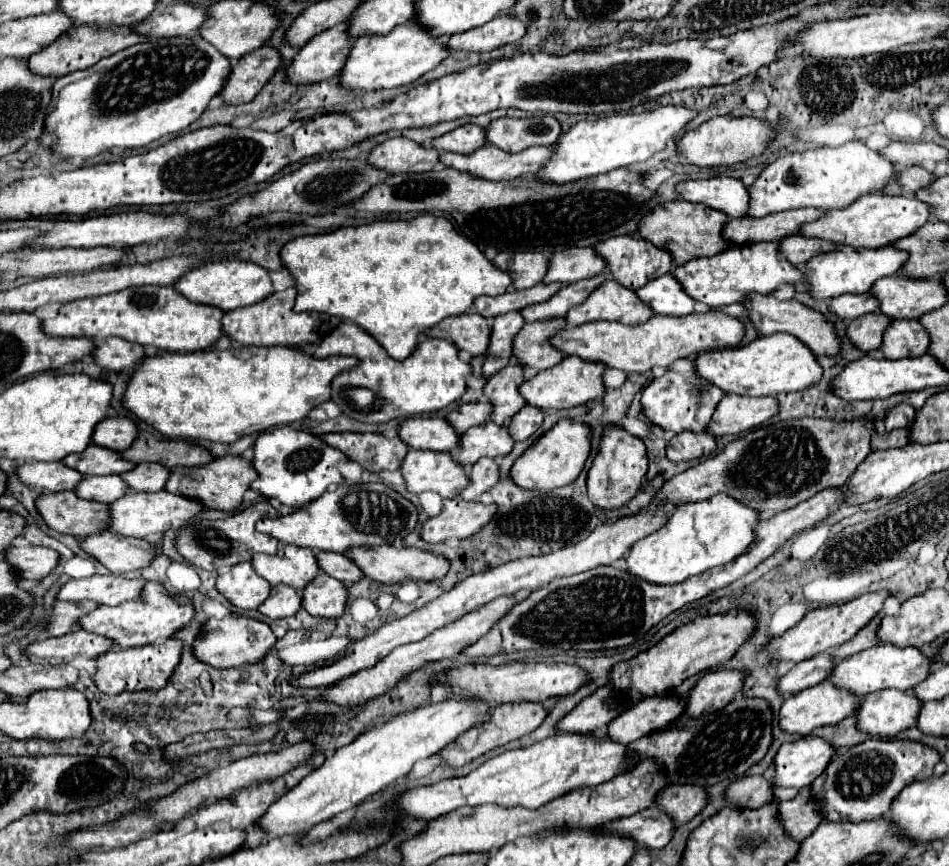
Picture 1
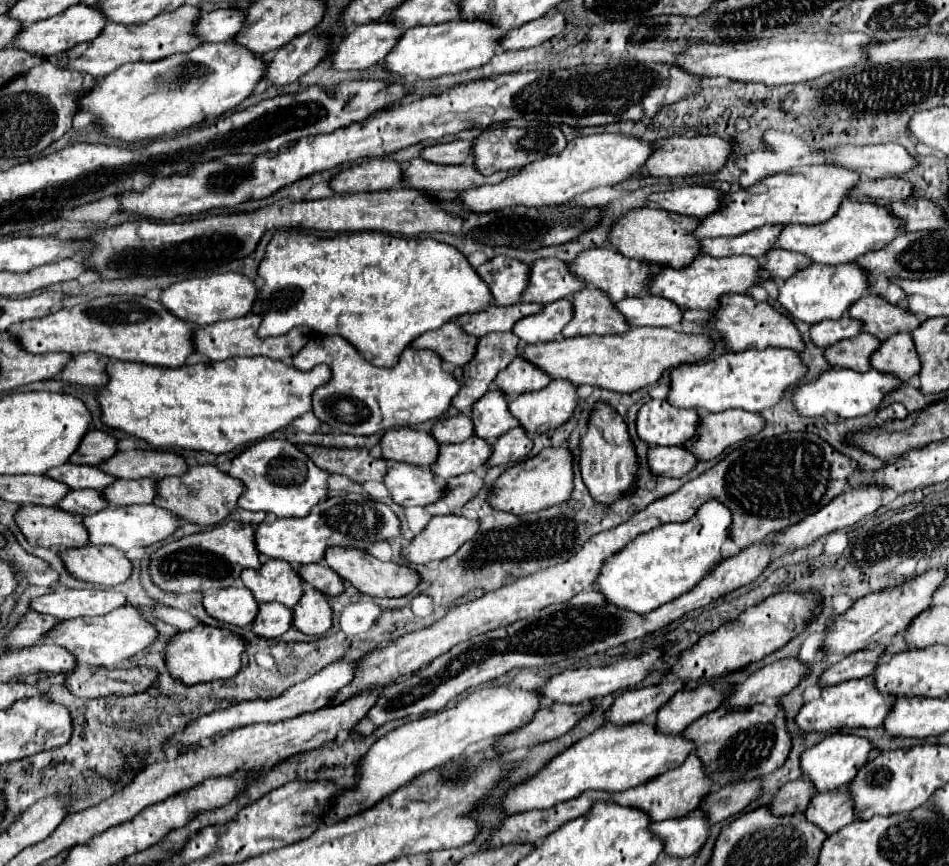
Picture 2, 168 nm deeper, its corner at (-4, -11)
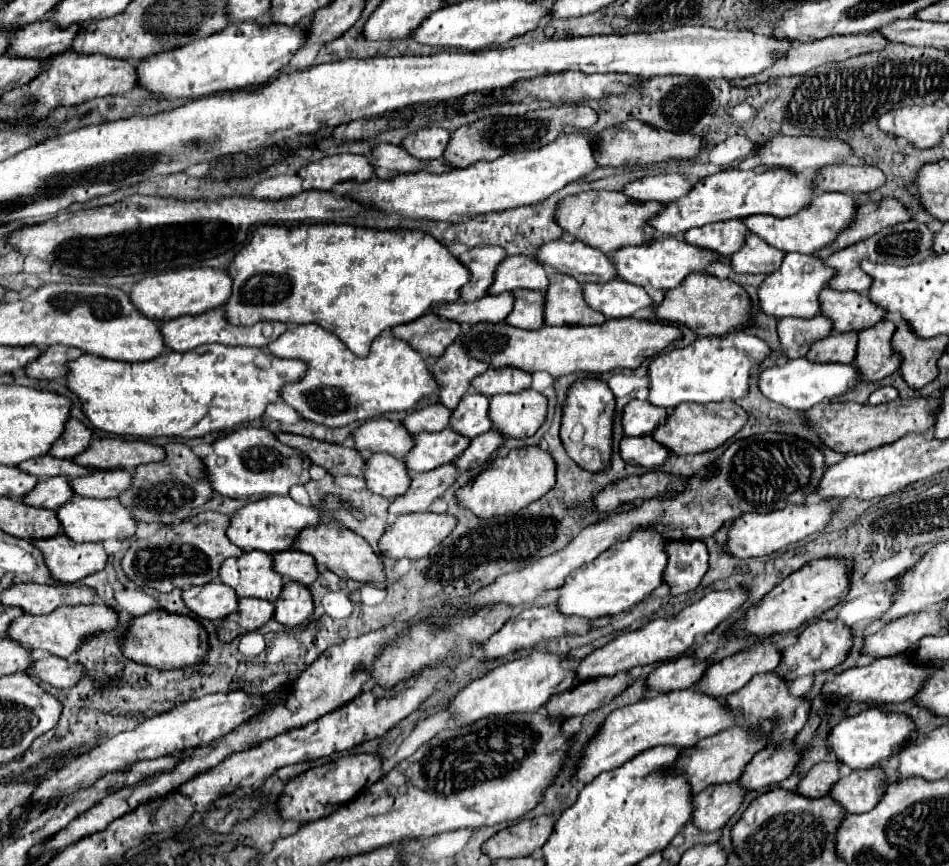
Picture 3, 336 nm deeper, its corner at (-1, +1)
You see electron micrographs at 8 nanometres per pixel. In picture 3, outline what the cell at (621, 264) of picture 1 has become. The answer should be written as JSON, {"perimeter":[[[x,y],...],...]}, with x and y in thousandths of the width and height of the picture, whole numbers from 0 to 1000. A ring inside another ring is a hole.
{"perimeter":[[[584,277],[563,291],[563,300],[613,326],[641,326],[649,321],[643,296],[609,277]]]}

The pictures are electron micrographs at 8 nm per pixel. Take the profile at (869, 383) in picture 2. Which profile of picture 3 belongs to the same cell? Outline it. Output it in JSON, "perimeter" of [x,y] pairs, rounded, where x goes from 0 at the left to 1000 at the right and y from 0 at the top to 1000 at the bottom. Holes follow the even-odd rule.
{"perimeter":[[[839,413],[839,416],[830,416],[824,423],[816,423],[816,425],[805,425],[799,434],[799,450],[813,464],[820,464],[832,473],[851,473],[860,467],[864,467],[866,462],[877,462],[881,457],[891,455],[898,448],[898,441],[904,441],[904,430],[900,423],[896,420],[858,420],[851,418],[849,413]]]}

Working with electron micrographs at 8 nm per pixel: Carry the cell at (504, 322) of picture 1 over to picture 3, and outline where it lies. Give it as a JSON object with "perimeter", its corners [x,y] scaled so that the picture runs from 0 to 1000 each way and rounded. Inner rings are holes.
{"perimeter":[[[476,397],[455,423],[451,423],[451,427],[462,443],[464,467],[478,473],[485,460],[495,450],[497,436],[514,427],[514,420],[493,416],[493,411],[489,411],[489,402],[485,402],[485,397]]]}

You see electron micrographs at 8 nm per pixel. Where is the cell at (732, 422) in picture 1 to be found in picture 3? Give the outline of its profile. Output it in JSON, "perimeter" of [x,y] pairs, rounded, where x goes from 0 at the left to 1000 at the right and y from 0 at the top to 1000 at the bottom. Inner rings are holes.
{"perimeter":[[[754,464],[754,467],[717,467],[708,476],[704,476],[702,487],[691,494],[687,501],[691,510],[704,517],[712,527],[738,524],[744,520],[752,520],[761,515],[767,506],[771,506],[786,490],[786,476],[773,464]]]}

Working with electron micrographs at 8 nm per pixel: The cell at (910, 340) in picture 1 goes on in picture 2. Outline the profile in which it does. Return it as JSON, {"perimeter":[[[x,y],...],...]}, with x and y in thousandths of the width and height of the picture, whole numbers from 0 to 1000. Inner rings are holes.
{"perimeter":[[[949,383],[935,390],[926,406],[918,411],[918,423],[926,425],[928,430],[943,430],[945,434],[952,434],[952,439],[966,434],[970,427],[970,416],[960,386]]]}

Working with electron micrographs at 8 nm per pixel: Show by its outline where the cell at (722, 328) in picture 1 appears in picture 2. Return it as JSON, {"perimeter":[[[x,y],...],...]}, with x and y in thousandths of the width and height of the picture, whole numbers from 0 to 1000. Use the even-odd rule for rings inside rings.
{"perimeter":[[[665,379],[663,383],[652,388],[623,386],[623,388],[606,388],[606,390],[583,393],[572,397],[557,397],[551,402],[549,409],[583,436],[595,436],[595,439],[602,439],[604,443],[623,443],[638,450],[646,450],[646,453],[669,453],[690,443],[701,427],[707,427],[724,418],[739,418],[747,413],[751,402],[753,402],[753,395],[743,386],[720,386],[707,379]]]}

